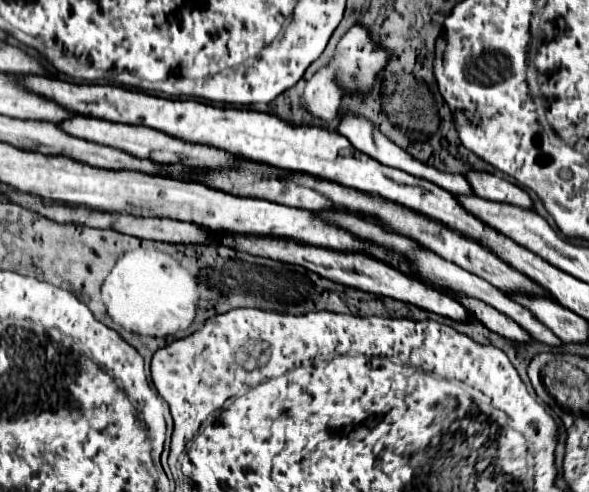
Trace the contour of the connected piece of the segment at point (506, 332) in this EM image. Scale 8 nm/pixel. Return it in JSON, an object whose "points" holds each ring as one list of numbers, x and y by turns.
{"points":[[448,292,454,300,458,300,466,310,470,310,484,326,488,326,490,332,494,334,502,334,502,338,510,338,512,342,532,342,532,336,520,328,520,324,516,324,512,318,504,316,502,312,494,310,492,306,484,304,482,300,474,300,470,296,460,296,460,294,452,294]]}

